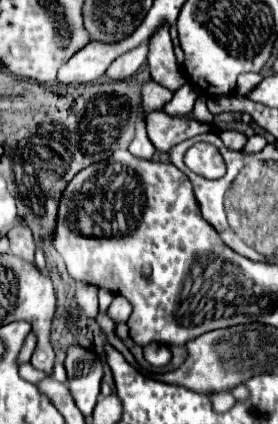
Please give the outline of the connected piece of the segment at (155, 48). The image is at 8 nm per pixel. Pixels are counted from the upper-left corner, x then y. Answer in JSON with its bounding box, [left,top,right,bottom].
[148,26,186,92]

